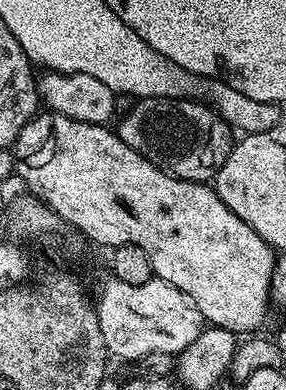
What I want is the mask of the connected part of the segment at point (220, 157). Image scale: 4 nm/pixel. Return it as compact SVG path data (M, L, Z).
M195 98L136 99L133 104L124 116L123 114L119 116L120 124L115 124L114 130L121 141L130 145L130 149L137 151L142 158L149 159L155 167L162 169L166 174L179 179L189 179L192 183L208 183L215 180L221 165L229 162L234 151L233 132L223 117L217 114L207 102L197 101Z

